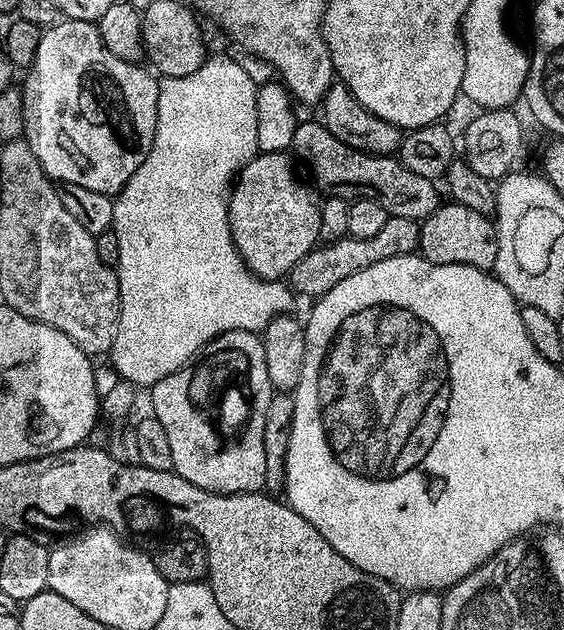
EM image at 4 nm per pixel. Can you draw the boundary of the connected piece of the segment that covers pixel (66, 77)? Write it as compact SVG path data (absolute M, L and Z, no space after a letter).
M63 18L40 35L37 54L21 83L23 136L51 180L59 184L73 182L73 186L85 186L114 198L137 174L137 166L145 162L157 130L159 80L143 67L142 63L125 62L125 58L112 54L90 20Z

